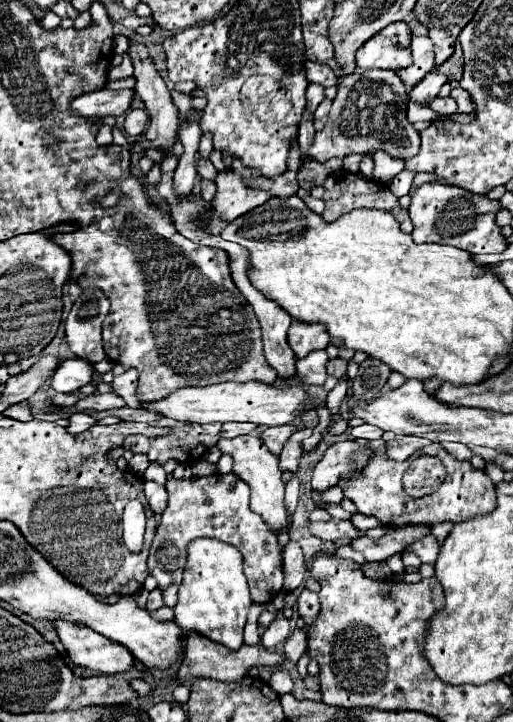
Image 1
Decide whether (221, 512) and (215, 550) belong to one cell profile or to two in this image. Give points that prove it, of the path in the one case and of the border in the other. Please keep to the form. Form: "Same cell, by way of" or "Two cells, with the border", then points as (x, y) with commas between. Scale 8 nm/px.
Two cells, with the border (178, 590), (182, 583), (182, 574), (186, 565), (186, 552), (189, 543), (198, 538), (213, 538), (233, 545), (242, 553), (244, 574), (250, 593)

